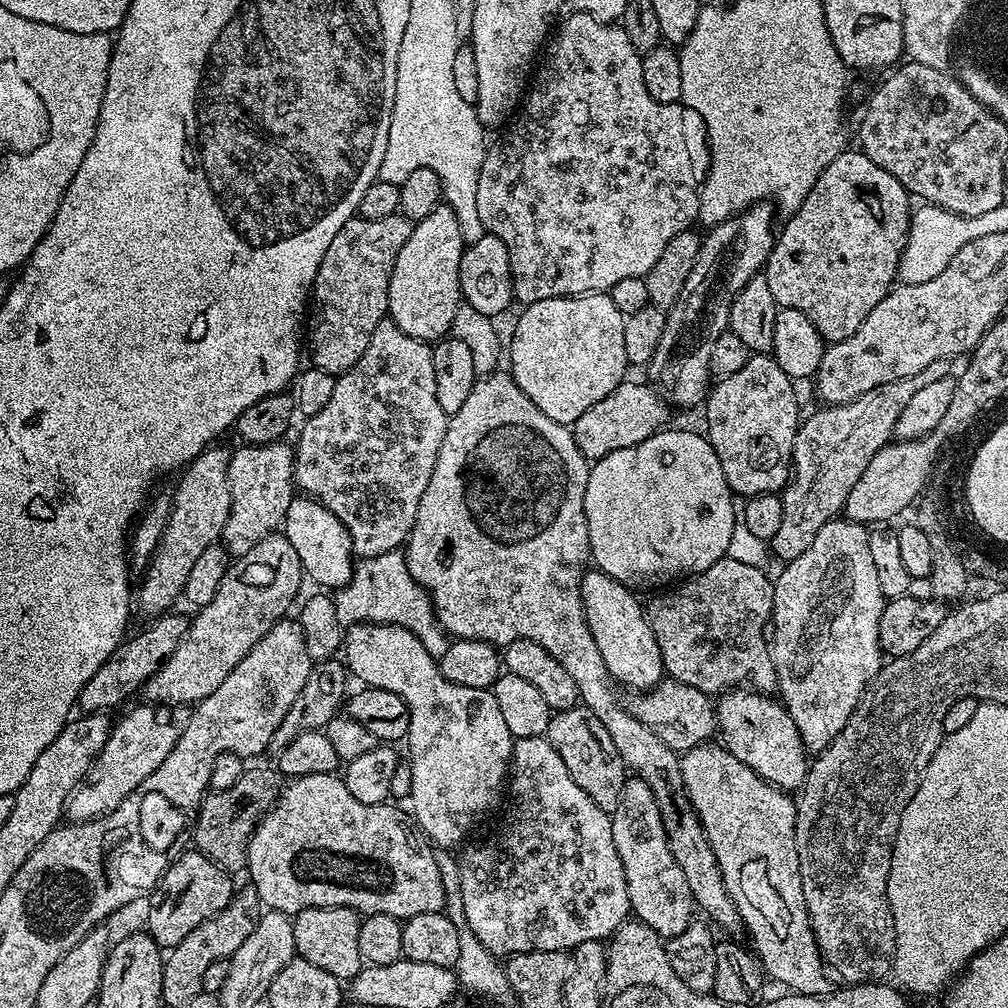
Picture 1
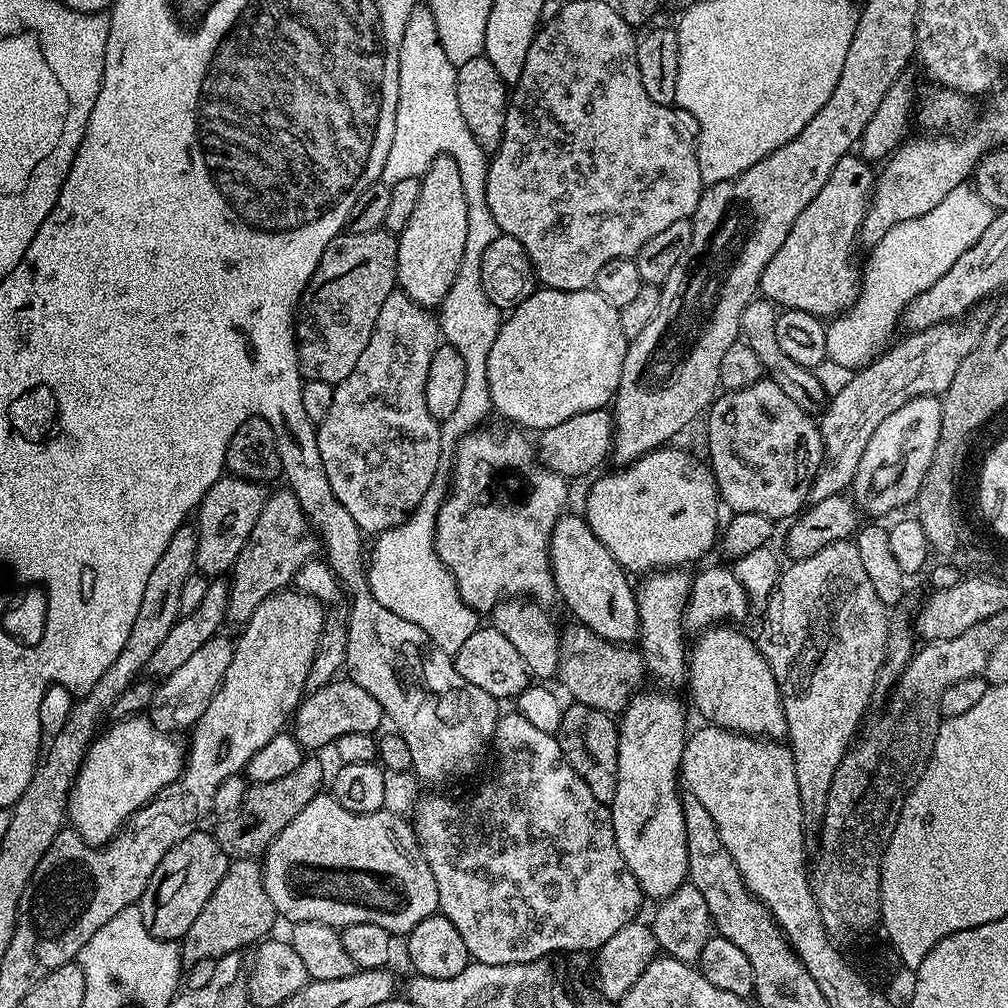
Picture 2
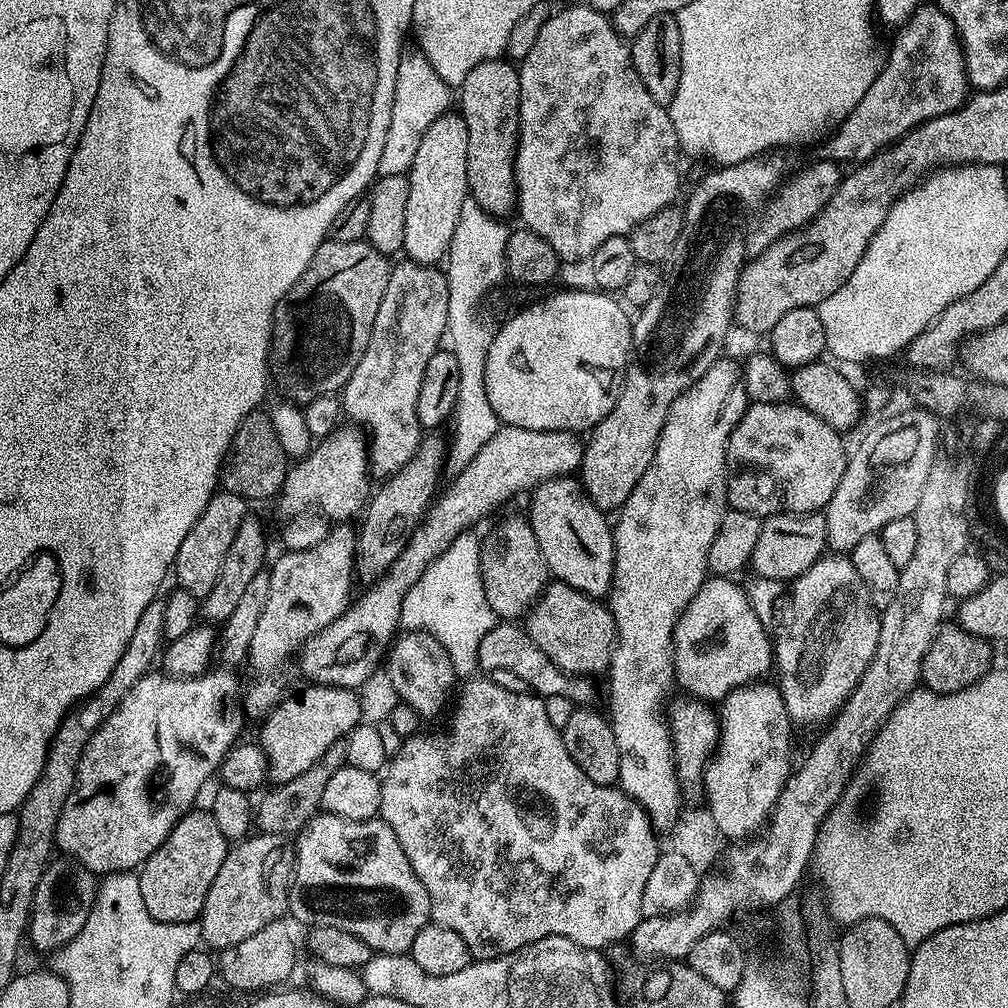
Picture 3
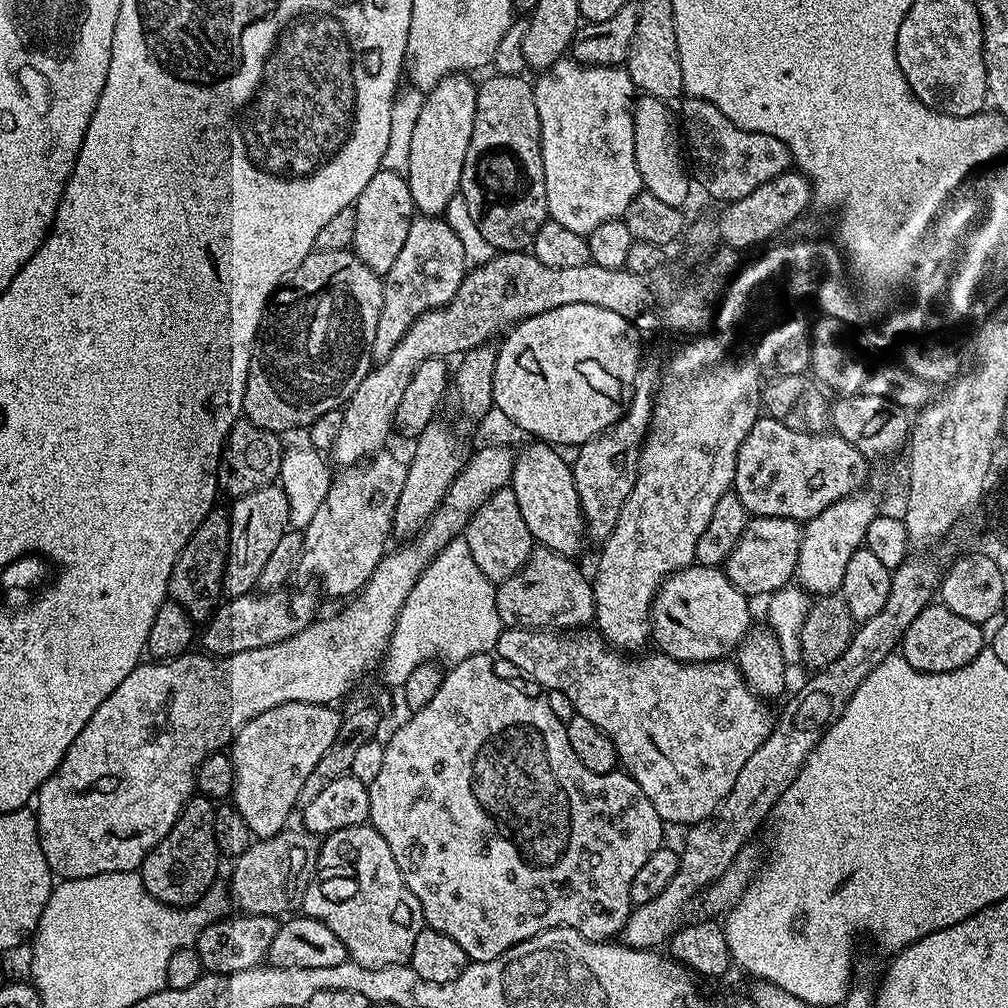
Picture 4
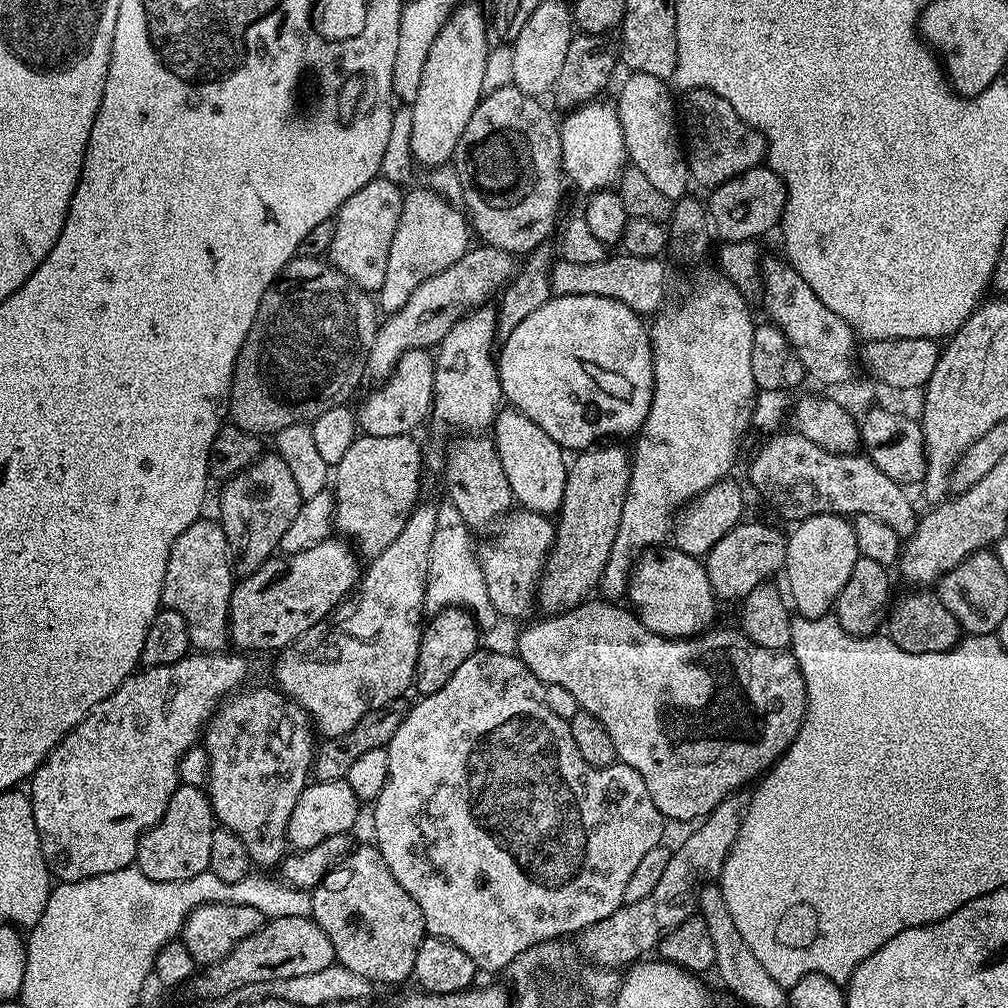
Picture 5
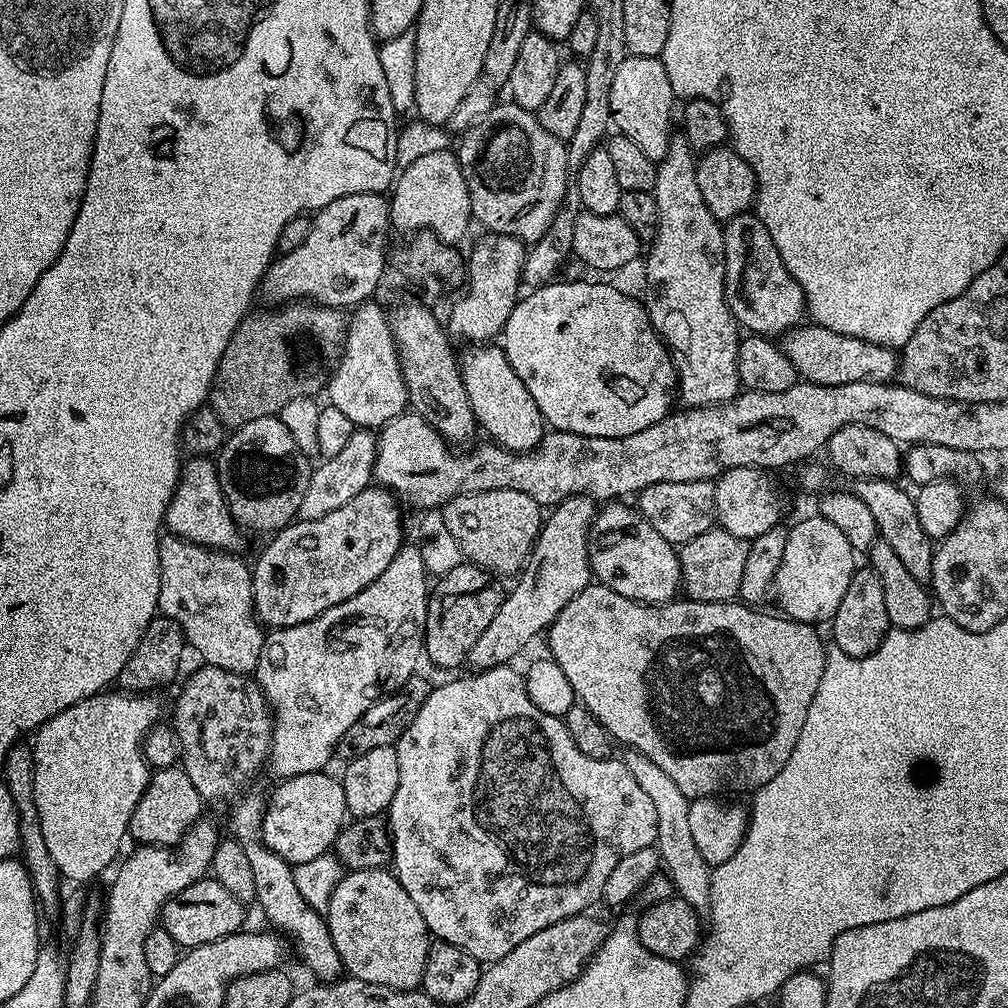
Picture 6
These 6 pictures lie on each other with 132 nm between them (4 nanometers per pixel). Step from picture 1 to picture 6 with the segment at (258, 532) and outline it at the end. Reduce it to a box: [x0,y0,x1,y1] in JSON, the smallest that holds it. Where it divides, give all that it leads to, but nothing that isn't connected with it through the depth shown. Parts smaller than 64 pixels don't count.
[156,534,265,674]

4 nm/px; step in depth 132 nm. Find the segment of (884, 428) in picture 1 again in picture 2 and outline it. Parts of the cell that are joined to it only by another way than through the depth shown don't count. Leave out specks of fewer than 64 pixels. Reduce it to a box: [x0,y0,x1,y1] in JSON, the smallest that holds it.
[811,319,985,501]

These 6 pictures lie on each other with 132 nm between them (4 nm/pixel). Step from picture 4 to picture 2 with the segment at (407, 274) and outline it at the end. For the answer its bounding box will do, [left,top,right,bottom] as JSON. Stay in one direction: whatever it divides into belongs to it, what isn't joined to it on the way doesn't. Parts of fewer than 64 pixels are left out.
[316,290,442,534]

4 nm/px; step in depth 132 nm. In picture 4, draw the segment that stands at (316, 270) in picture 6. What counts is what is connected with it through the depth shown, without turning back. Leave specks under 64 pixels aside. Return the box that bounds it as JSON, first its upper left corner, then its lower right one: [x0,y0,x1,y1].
[351,167,414,274]

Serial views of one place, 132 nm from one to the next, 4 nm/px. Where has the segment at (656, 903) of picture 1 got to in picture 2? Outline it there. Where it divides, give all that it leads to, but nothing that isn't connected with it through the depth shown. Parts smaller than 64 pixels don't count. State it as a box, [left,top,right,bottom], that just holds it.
[610,691,688,902]

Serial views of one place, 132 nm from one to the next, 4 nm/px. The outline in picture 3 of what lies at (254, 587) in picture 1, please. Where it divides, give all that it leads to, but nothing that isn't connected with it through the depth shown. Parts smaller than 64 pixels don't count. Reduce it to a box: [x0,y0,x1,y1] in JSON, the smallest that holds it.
[276,426,372,522]

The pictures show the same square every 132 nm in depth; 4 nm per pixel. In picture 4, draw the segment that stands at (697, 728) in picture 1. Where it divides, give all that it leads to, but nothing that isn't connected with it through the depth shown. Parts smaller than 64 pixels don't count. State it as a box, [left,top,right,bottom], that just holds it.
[496,558,596,630]

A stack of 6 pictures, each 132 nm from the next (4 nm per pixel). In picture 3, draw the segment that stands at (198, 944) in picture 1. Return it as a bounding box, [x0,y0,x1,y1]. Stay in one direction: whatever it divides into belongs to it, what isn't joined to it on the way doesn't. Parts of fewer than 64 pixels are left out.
[198,832,296,950]

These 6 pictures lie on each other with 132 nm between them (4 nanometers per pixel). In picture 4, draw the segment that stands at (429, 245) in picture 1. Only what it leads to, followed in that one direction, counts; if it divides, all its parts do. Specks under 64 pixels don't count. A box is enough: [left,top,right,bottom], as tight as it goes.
[406,74,477,218]

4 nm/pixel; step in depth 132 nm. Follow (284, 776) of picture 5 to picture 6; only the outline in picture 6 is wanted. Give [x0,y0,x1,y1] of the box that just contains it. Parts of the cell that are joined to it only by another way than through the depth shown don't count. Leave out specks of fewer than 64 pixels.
[170,666,342,982]

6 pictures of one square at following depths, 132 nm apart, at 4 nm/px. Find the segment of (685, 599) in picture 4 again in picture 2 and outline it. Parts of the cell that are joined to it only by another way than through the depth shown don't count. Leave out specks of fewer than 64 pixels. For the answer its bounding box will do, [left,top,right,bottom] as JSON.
[686,626,788,742]

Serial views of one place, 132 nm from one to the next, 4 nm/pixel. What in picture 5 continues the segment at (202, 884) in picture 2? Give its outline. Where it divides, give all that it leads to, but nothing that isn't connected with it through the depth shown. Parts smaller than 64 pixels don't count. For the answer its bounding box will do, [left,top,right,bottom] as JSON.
[135,783,217,882]

